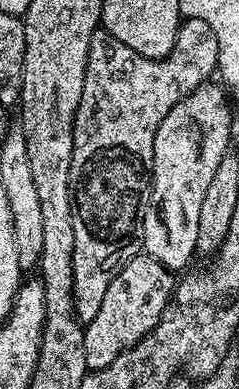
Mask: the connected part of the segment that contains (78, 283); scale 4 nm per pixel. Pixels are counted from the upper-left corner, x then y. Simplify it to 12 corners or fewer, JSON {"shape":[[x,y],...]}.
{"shape":[[187,17],[163,59],[89,41],[73,125],[75,315],[143,245],[153,137],[219,65]]}

